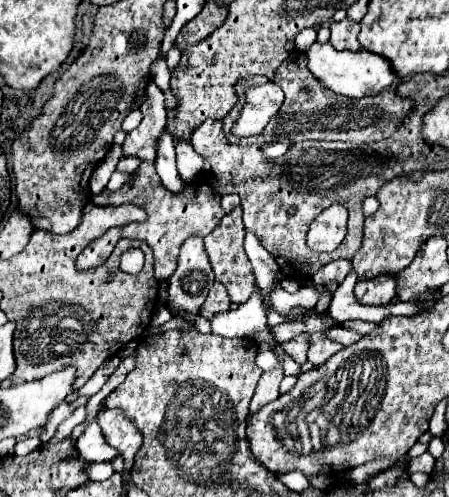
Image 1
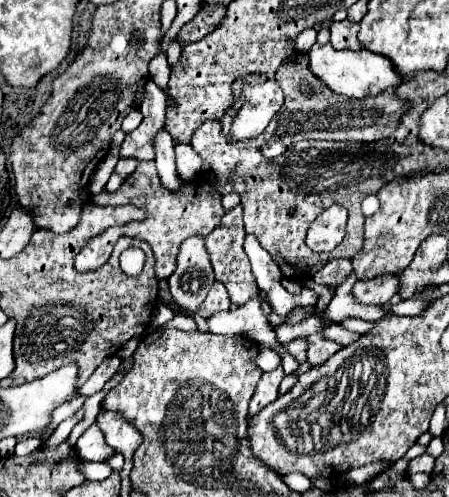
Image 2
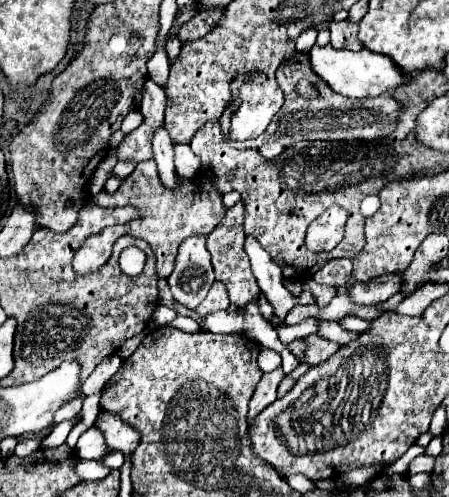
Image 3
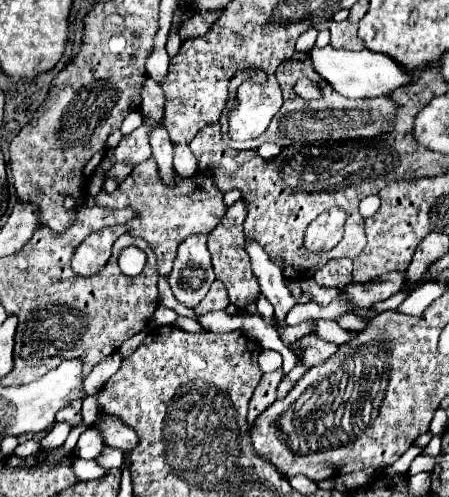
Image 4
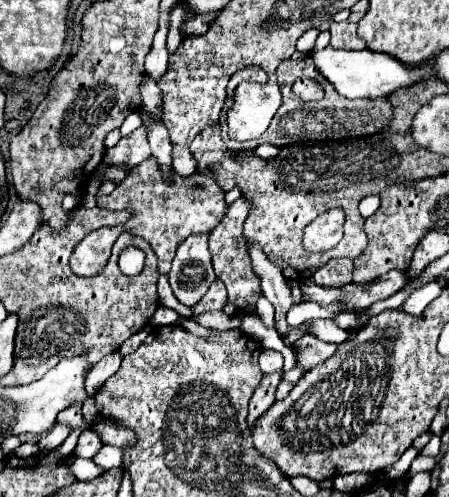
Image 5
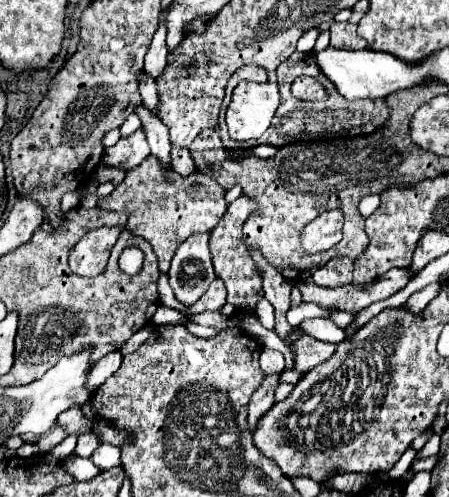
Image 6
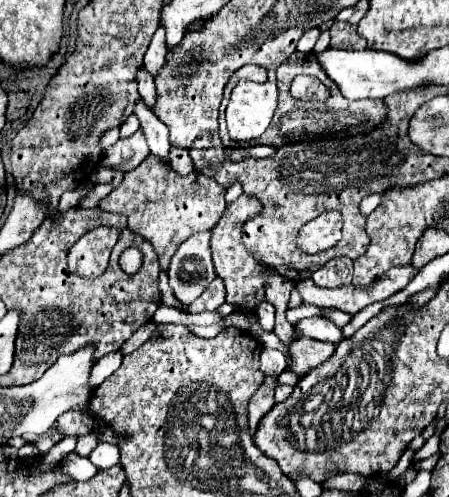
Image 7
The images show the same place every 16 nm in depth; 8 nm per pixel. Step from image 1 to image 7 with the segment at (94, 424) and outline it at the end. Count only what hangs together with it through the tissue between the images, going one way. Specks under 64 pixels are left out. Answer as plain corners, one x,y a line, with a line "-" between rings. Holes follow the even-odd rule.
88,432
88,434
78,436
78,444
76,444
74,452
78,452
84,458
88,458
96,446
98,446
98,436
94,432

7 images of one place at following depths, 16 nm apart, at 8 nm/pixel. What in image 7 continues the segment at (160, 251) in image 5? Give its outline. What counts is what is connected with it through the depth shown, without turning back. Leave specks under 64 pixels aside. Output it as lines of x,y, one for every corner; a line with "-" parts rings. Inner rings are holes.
150,154
138,168
126,172
122,184
102,198
98,206
110,212
124,212
128,216
128,228
154,246
160,270
168,270
176,248
188,236
212,230
218,224
226,210
224,194
226,190
202,172
180,176
170,166
162,164
160,158

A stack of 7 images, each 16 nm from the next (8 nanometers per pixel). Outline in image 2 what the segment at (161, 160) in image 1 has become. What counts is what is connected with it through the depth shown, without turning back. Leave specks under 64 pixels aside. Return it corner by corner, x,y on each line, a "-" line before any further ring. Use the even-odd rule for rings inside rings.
164,130
160,136
156,136
156,170
158,176
164,184
164,188
176,192
182,188
182,178
176,172
176,162
174,162
174,140
172,136

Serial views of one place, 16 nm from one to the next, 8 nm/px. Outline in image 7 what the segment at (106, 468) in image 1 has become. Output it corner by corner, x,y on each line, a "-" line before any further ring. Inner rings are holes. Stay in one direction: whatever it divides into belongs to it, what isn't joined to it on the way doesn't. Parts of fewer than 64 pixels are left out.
76,452
68,454
68,456
62,460
60,466
62,466
64,474
68,474
72,480
90,480
90,478
98,472
98,468
96,468
88,458
78,456

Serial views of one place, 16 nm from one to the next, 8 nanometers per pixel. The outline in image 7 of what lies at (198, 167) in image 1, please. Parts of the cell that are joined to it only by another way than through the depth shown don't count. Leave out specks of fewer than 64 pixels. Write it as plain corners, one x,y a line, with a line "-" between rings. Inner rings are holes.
172,148
170,166
172,166
174,172
178,172
182,176
190,174
194,170
194,162
192,162
192,158
188,154
188,148

